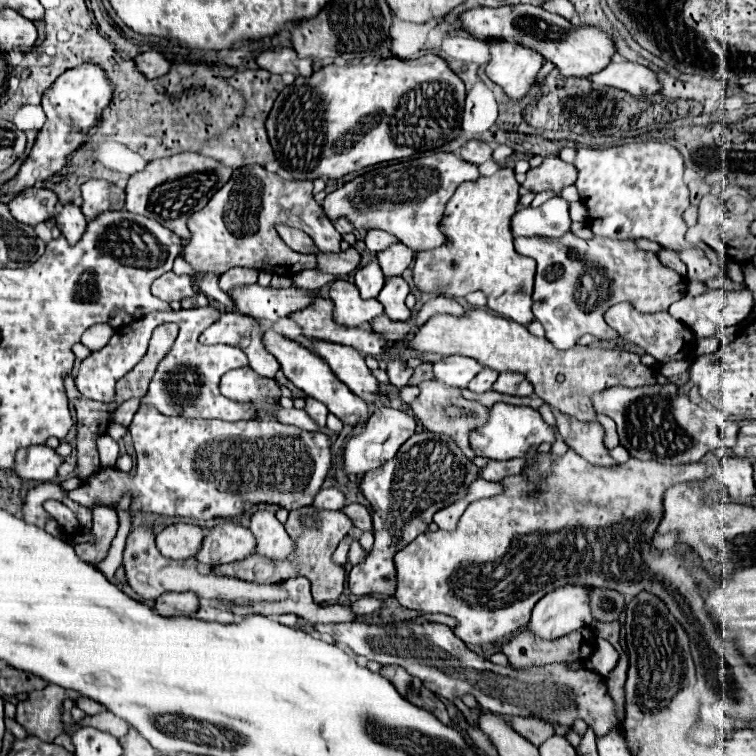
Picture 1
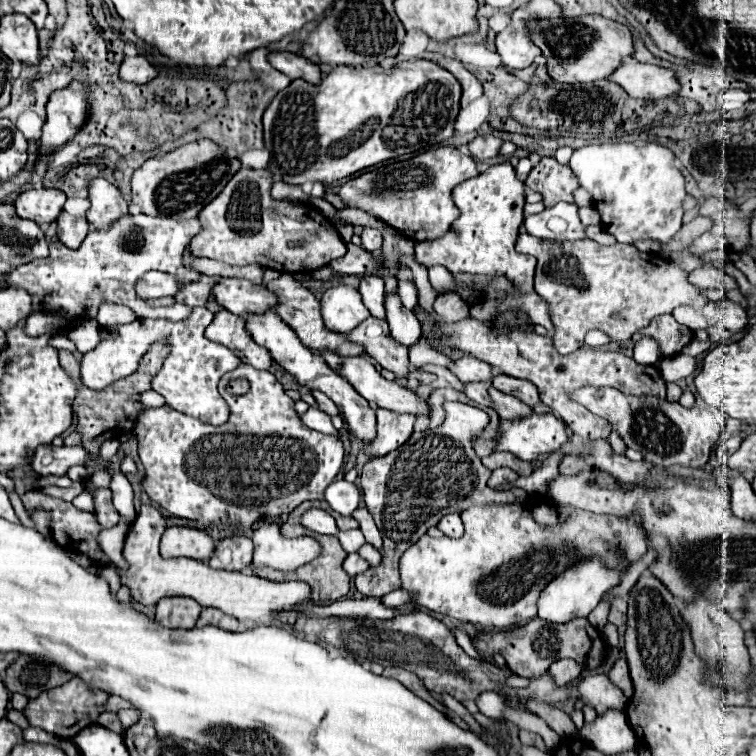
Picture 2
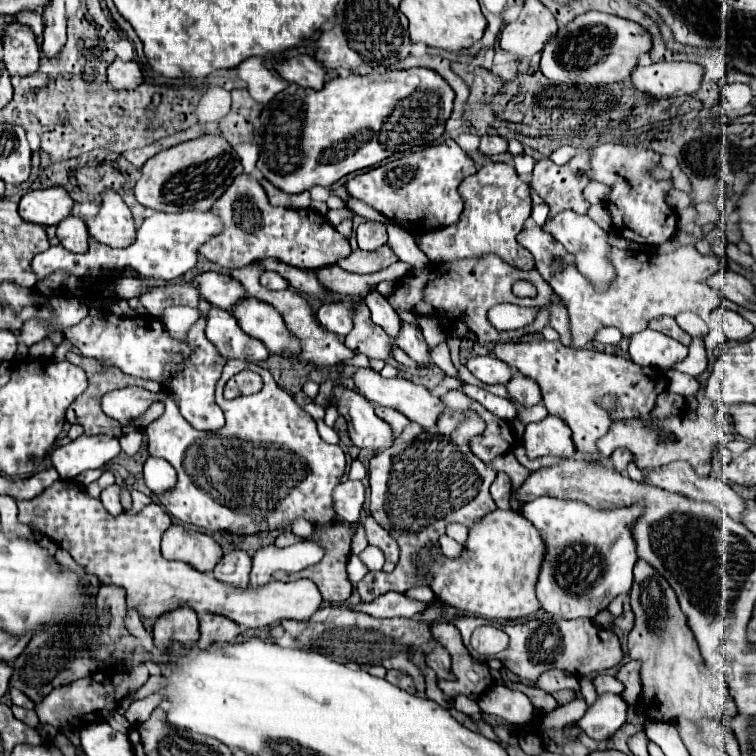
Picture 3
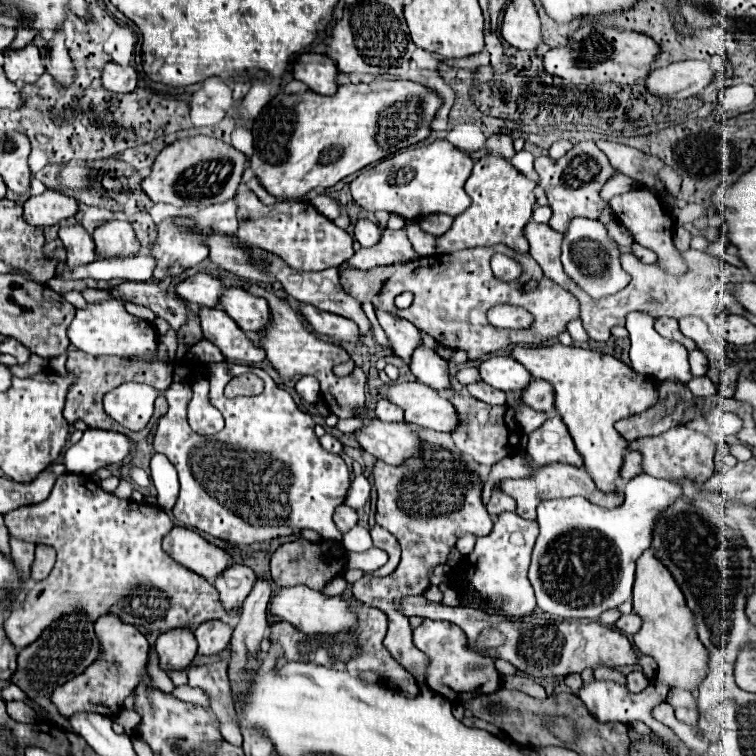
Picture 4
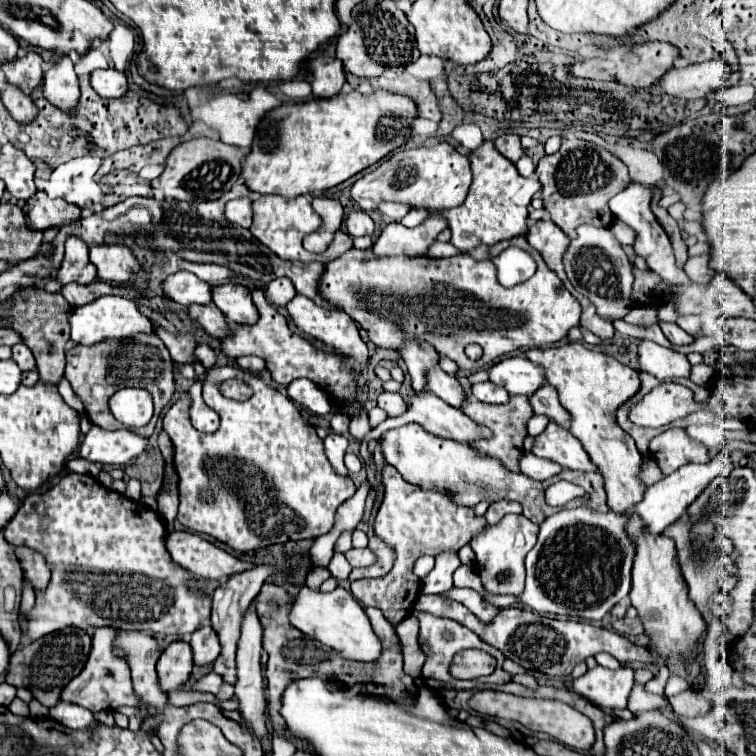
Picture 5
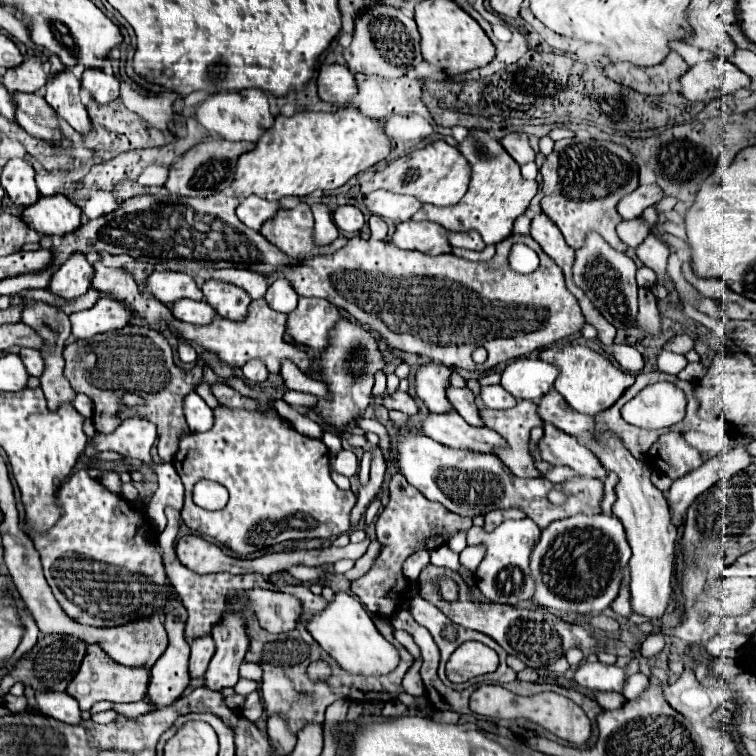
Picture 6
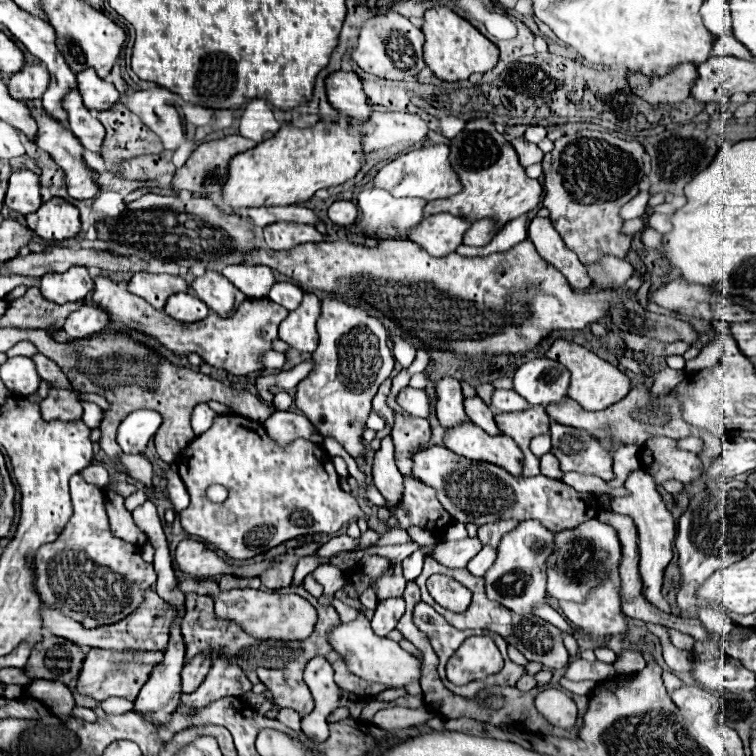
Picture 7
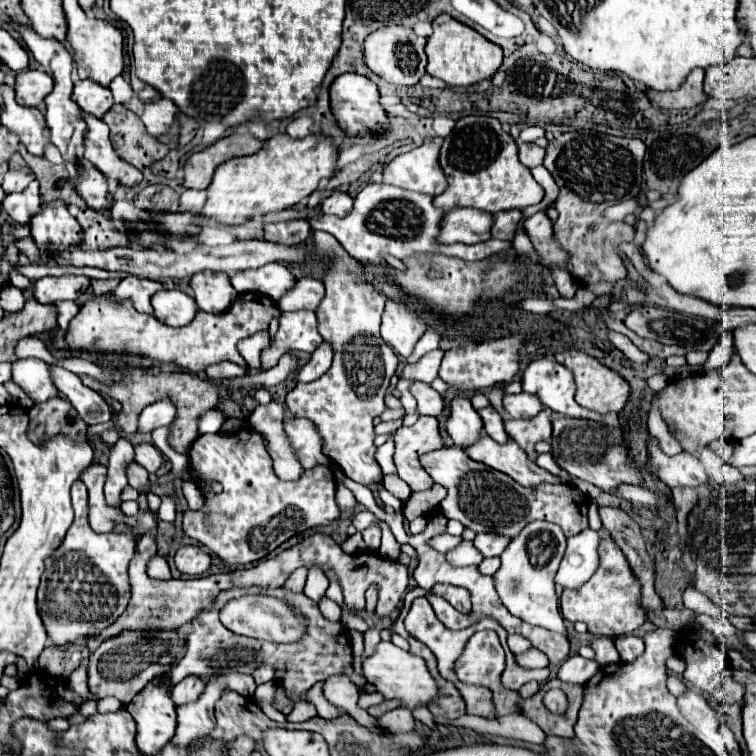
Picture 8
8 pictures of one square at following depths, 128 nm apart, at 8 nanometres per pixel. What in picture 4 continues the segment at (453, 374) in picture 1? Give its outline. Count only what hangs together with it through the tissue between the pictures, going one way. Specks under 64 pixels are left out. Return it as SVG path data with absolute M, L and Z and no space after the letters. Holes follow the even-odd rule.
M510 356L488 358L478 366L478 372L480 372L482 382L486 382L492 388L502 390L502 392L508 392L508 390L520 392L532 380L528 370Z

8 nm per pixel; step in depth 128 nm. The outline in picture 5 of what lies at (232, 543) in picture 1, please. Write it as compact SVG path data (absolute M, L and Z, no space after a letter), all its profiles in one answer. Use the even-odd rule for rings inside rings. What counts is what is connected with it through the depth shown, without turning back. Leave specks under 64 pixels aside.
M256 566L252 570L246 570L246 572L240 572L240 574L234 574L234 576L228 576L216 590L214 590L214 606L212 606L212 628L218 630L218 638L220 638L220 644L222 644L222 654L216 658L214 662L214 672L220 674L226 682L234 684L234 670L236 670L236 644L238 644L238 634L240 634L240 624L242 624L242 618L246 614L246 608L250 606L250 602L254 600L254 596L260 592L264 580L276 572L278 568L276 566Z

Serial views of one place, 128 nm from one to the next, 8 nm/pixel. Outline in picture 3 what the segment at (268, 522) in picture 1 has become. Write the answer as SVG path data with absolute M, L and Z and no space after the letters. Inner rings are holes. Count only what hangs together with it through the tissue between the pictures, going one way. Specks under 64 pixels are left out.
M302 540L286 548L276 548L274 544L262 546L254 554L254 564L250 572L250 584L262 586L272 580L272 572L276 570L288 570L288 572L300 572L306 566L318 564L324 556L322 546L318 546L312 540Z

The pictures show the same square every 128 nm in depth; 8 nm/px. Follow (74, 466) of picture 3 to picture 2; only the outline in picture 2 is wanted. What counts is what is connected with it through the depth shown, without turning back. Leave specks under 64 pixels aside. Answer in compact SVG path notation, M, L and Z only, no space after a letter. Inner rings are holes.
M106 440L106 442L100 446L100 458L102 458L104 462L112 460L112 458L116 456L116 452L118 452L118 446L120 446L118 440ZM42 444L36 448L30 462L32 470L40 476L66 476L70 466L84 466L90 454L82 446L50 446Z

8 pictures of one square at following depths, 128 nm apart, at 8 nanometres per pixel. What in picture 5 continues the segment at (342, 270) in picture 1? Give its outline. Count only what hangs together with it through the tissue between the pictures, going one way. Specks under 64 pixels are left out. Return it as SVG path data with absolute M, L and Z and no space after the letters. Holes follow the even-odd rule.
M432 214L416 228L388 224L372 246L374 256L426 256L434 238L448 228L446 218Z

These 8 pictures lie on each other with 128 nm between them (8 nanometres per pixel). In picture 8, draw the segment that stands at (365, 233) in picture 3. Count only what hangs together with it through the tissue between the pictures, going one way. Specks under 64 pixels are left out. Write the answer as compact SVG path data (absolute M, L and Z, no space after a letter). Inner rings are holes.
M334 192L332 196L322 200L320 208L322 208L322 214L332 214L332 216L344 218L344 216L348 216L352 212L352 206L354 206L354 200L348 194Z

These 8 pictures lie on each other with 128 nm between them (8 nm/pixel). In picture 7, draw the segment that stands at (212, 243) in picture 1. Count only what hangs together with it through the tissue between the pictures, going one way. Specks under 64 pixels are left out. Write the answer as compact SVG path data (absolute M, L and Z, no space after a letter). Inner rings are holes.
M278 222L274 226L264 228L264 240L270 250L290 250L298 244L306 242L326 242L326 236L320 234L310 224L296 224L296 222Z

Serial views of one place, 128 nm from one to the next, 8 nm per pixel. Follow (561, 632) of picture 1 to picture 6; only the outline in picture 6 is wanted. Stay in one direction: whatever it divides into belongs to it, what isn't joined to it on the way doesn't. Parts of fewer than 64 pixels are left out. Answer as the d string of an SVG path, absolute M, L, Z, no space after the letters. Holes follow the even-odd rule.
M738 446L730 452L706 460L700 468L672 480L672 486L666 492L670 522L674 522L674 526L680 526L694 498L698 498L710 486L716 486L716 482L738 474L750 464L752 464L752 456L746 452L746 446ZM576 514L570 518L550 522L542 530L540 542L534 546L530 554L530 570L534 580L534 594L530 600L536 606L560 612L576 612L576 614L602 614L618 596L628 572L628 542L626 538L622 538L618 518L608 514L596 514L596 516Z

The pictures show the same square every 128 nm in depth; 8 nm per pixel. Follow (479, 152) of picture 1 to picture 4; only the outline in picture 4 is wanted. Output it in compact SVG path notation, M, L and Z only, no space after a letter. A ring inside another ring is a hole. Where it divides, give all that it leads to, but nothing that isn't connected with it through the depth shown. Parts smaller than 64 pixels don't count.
M494 134L486 140L486 148L494 154L500 154L504 158L512 158L516 154L514 146L512 146L512 138L510 136L502 136L502 134Z

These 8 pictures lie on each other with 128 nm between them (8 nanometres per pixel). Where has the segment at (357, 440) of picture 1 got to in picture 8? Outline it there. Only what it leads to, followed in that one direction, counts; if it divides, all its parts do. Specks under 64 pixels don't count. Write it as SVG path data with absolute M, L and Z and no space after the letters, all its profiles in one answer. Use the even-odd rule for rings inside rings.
M414 382L410 394L416 398L416 412L420 416L440 416L442 414L442 396L424 382Z

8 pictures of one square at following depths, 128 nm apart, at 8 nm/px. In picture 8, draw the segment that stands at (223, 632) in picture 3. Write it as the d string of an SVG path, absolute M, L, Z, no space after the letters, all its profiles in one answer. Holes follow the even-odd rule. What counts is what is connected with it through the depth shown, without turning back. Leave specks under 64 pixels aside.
M188 676L184 678L182 682L178 682L174 688L172 688L172 700L176 706L182 706L182 704L188 704L188 702L194 702L202 690L204 690L204 680L198 678L198 676Z

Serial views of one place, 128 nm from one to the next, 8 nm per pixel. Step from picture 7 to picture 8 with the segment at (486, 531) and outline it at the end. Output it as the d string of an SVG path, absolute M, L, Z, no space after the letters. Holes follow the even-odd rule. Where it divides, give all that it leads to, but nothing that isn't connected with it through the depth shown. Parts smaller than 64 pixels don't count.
M476 534L474 538L474 546L482 552L484 558L492 558L492 556L500 556L502 550L508 546L510 538L502 536L502 534Z

